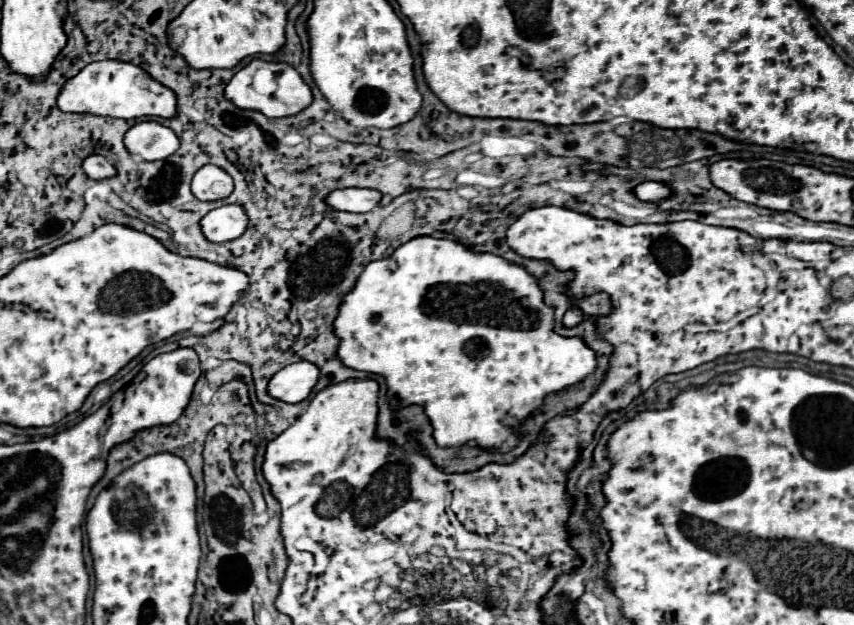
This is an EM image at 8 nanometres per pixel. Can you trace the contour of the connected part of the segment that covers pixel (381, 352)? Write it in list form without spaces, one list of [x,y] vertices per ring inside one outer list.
[[[419,236],[413,238],[411,242],[399,246],[389,258],[375,260],[365,266],[363,274],[359,276],[355,288],[343,298],[339,306],[339,316],[335,320],[335,334],[341,340],[339,344],[339,358],[343,360],[345,366],[363,370],[369,374],[379,374],[385,376],[389,396],[393,398],[393,408],[401,408],[405,404],[423,404],[425,414],[433,422],[433,436],[439,446],[461,446],[461,444],[473,444],[481,448],[497,448],[499,452],[509,452],[511,448],[517,446],[519,434],[517,434],[517,424],[523,422],[535,408],[541,406],[543,398],[553,392],[567,388],[569,384],[575,384],[583,380],[587,374],[591,374],[597,366],[595,362],[595,352],[585,346],[583,340],[579,338],[563,338],[553,332],[553,308],[547,308],[543,302],[543,292],[537,284],[537,278],[529,276],[525,268],[511,264],[503,260],[501,256],[495,254],[479,254],[471,252],[459,242],[453,240],[437,240],[431,236]]]

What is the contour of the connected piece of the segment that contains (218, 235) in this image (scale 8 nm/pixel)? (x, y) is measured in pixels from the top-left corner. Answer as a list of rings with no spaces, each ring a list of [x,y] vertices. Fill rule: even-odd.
[[[225,204],[221,208],[215,208],[201,220],[203,234],[211,242],[235,240],[247,230],[247,224],[247,214],[239,204]]]

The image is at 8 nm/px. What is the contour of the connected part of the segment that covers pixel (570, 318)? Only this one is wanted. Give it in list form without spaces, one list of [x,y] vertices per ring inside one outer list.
[[[573,306],[573,308],[569,308],[569,310],[565,312],[565,316],[563,316],[563,326],[565,326],[565,328],[573,328],[573,326],[581,324],[583,320],[587,320],[587,316]]]

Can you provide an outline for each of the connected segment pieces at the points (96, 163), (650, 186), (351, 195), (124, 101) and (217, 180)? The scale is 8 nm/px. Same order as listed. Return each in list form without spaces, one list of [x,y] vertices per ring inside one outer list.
[[[89,156],[83,162],[83,170],[91,180],[105,180],[115,176],[115,166],[105,156]]]
[[[647,181],[643,182],[643,184],[637,184],[633,194],[635,194],[637,200],[641,200],[641,202],[658,203],[668,198],[672,194],[672,191],[670,187],[663,182]]]
[[[345,188],[335,190],[327,196],[327,204],[333,210],[347,210],[347,212],[371,212],[381,202],[381,192],[371,188]]]
[[[103,60],[85,66],[75,78],[67,80],[63,86],[57,106],[63,112],[89,112],[97,116],[109,118],[139,118],[143,114],[153,114],[159,118],[173,118],[177,114],[177,96],[171,88],[153,80],[143,68],[119,62],[119,60]]]
[[[207,164],[193,176],[191,190],[199,200],[223,200],[233,192],[233,178],[223,168]]]

